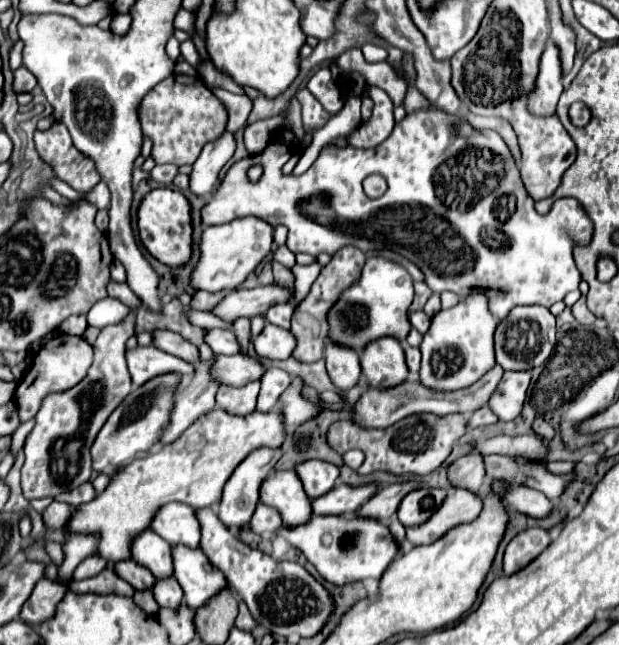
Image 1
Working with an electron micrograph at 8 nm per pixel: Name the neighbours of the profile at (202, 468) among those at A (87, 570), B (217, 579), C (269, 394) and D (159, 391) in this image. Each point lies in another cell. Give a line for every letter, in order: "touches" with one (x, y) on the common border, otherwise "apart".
A: touches (102, 557)
B: apart
C: touches (266, 412)
D: touches (134, 458)

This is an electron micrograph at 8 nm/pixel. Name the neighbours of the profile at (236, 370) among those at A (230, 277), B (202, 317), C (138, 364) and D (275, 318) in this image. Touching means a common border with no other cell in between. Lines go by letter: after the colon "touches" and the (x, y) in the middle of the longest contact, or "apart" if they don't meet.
A: apart
B: apart
C: apart
D: apart

